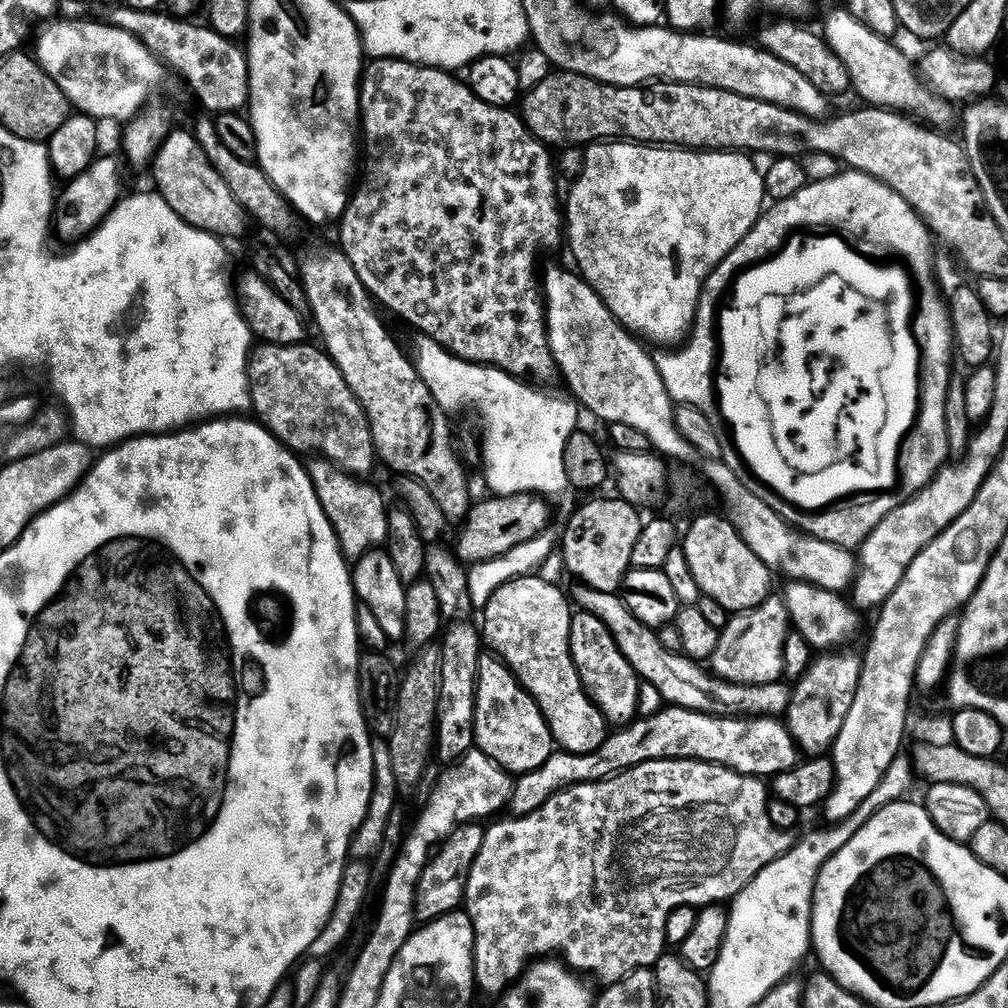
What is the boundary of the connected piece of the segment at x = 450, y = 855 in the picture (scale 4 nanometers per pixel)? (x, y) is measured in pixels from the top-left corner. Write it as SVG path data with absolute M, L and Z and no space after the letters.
M480 822L459 825L425 864L424 873L420 875L420 880L416 884L414 898L413 914L417 925L423 926L434 922L446 914L457 911L463 905L470 870L474 866L474 858L478 858L478 850L482 850L485 831L485 825Z

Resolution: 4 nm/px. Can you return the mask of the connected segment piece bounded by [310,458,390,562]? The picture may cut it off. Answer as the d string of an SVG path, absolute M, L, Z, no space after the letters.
M316 458L311 462L310 475L318 494L318 502L322 502L322 510L326 510L326 518L330 518L334 526L345 557L355 562L368 552L387 545L390 508L384 505L383 494L378 489L371 488L363 479L340 471L336 465L323 458Z

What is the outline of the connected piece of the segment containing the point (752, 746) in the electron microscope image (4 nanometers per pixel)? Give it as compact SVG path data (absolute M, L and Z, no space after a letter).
M665 706L661 708L660 712L653 716L646 716L643 718L637 718L632 721L631 724L621 727L619 730L613 731L609 735L605 744L600 747L599 752L587 752L586 755L574 754L573 752L566 752L563 750L553 751L552 757L549 758L542 766L538 766L538 770L533 772L523 773L515 781L512 790L512 799L510 801L510 808L513 813L523 814L525 812L532 812L536 808L540 808L556 792L559 792L561 788L567 788L574 784L587 784L590 780L603 780L617 772L625 772L628 768L638 766L642 762L650 762L651 760L701 760L702 762L710 762L711 764L720 764L723 768L729 768L735 772L741 772L743 776L754 776L757 778L775 778L779 772L785 772L791 768L796 767L801 763L802 753L795 740L792 739L792 735L788 733L788 725L783 719L773 718L771 716L747 716L745 714L713 714L710 712L695 712L689 708L677 708L675 706Z

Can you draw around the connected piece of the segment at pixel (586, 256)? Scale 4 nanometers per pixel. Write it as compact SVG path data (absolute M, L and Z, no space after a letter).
M597 142L587 145L584 156L584 165L580 168L580 177L572 184L572 189L568 192L568 208L566 204L566 240L568 236L568 244L572 247L572 256L576 259L575 267L578 269L579 275L583 276L588 281L588 285L597 292L604 300L605 306L609 308L616 316L616 319L633 334L639 334L641 337L649 336L652 340L680 340L683 341L685 337L692 331L692 326L696 322L696 311L700 305L700 295L704 289L705 284L708 283L710 274L718 267L723 260L729 256L733 250L742 242L742 238L746 238L746 234L750 234L752 227L760 220L761 216L766 211L766 193L764 190L764 172L755 164L751 155L738 152L735 150L693 150L691 148L682 148L679 146L653 146L650 144L638 144L635 142Z

